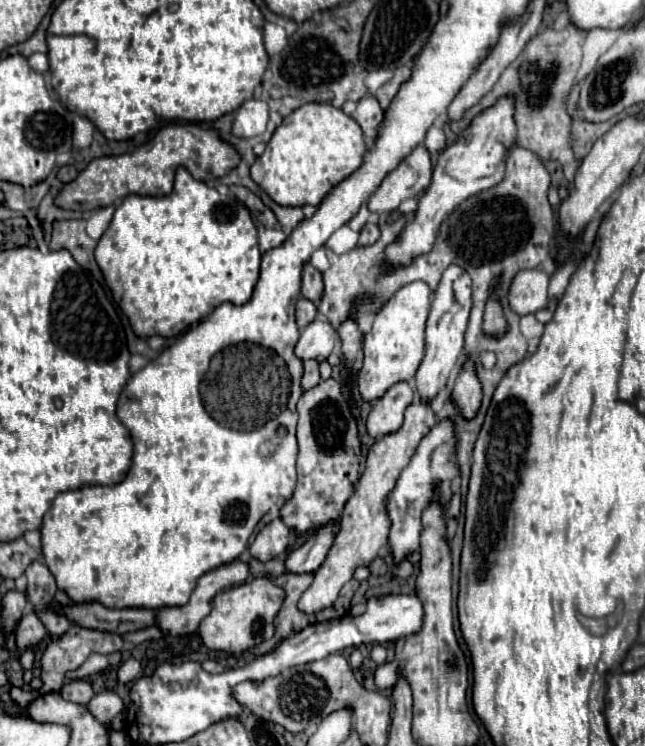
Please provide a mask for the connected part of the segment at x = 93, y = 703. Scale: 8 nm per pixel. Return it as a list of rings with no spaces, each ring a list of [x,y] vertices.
[[[104,690],[100,694],[96,694],[90,702],[88,702],[88,710],[106,726],[110,726],[112,718],[120,712],[124,712],[124,700],[118,696],[118,692],[114,690]]]

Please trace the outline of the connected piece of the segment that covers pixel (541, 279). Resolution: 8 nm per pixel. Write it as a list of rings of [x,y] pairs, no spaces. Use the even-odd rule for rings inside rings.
[[[524,270],[518,272],[516,278],[512,280],[510,286],[510,306],[516,314],[526,316],[534,314],[542,308],[548,308],[550,304],[550,294],[548,294],[548,284],[550,284],[550,274],[544,270]]]

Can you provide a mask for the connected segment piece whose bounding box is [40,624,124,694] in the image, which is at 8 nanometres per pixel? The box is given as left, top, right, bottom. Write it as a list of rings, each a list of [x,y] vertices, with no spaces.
[[[76,624],[70,626],[70,630],[68,630],[64,636],[54,638],[54,640],[46,646],[46,650],[44,650],[44,654],[42,654],[42,660],[40,660],[40,664],[42,664],[42,674],[40,674],[40,678],[42,678],[42,688],[40,688],[40,692],[42,692],[42,694],[48,694],[48,692],[60,690],[60,688],[64,686],[64,676],[66,676],[66,672],[78,668],[92,652],[96,652],[96,654],[112,654],[112,652],[120,650],[122,646],[124,646],[124,640],[122,640],[122,636],[118,636],[118,634],[106,634],[106,632],[86,630],[86,628],[80,628],[80,626],[76,626]]]

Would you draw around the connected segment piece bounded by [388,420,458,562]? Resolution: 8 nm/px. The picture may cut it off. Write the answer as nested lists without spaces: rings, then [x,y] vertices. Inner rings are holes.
[[[448,420],[438,422],[436,428],[432,428],[432,432],[428,432],[428,436],[424,436],[424,440],[418,444],[416,454],[412,456],[410,464],[402,470],[396,488],[392,490],[392,496],[388,498],[388,514],[392,520],[392,528],[390,528],[390,538],[388,544],[392,548],[394,554],[394,562],[404,560],[410,552],[418,550],[418,538],[420,538],[420,530],[422,530],[422,520],[420,514],[426,508],[426,504],[438,494],[442,500],[450,500],[450,480],[454,474],[458,474],[458,466],[452,464],[452,454],[456,446],[456,438],[454,438],[454,430],[452,424]],[[440,480],[438,490],[432,488],[432,482]]]

